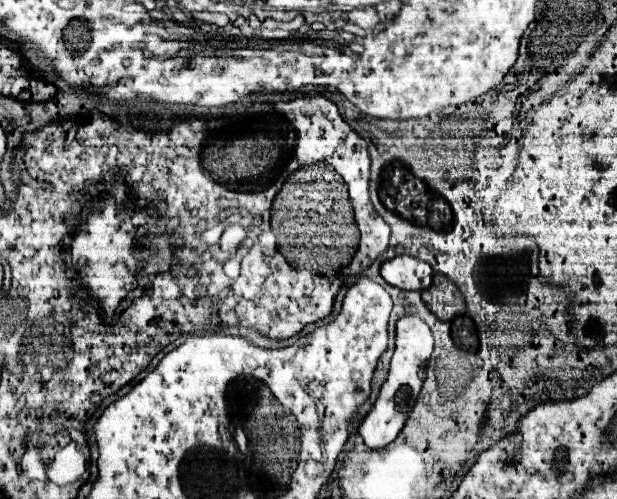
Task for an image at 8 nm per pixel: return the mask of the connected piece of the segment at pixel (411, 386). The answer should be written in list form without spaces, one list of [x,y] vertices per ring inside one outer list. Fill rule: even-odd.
[[[404,316],[396,322],[396,350],[390,362],[390,374],[380,390],[380,396],[376,400],[376,404],[372,406],[372,410],[366,414],[366,418],[362,420],[358,434],[364,438],[364,444],[372,450],[384,448],[390,442],[396,440],[396,436],[402,432],[410,410],[416,404],[416,398],[422,390],[422,382],[424,382],[424,368],[426,362],[430,360],[434,350],[434,338],[430,328],[416,316]]]

